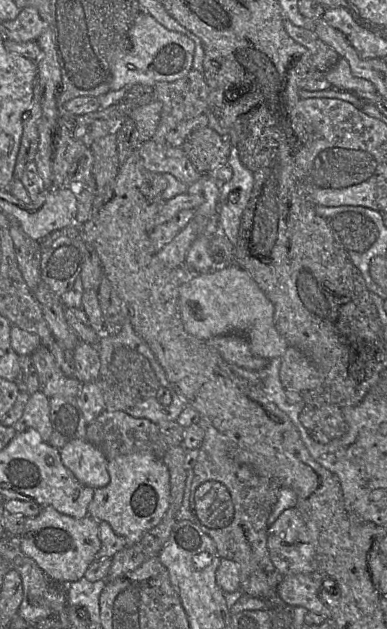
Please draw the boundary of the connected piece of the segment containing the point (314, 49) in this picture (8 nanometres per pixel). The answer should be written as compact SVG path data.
M284 19L284 28L291 38L309 50L315 69L327 72L336 65L340 56L332 47L323 42L314 31L296 26L288 19Z

